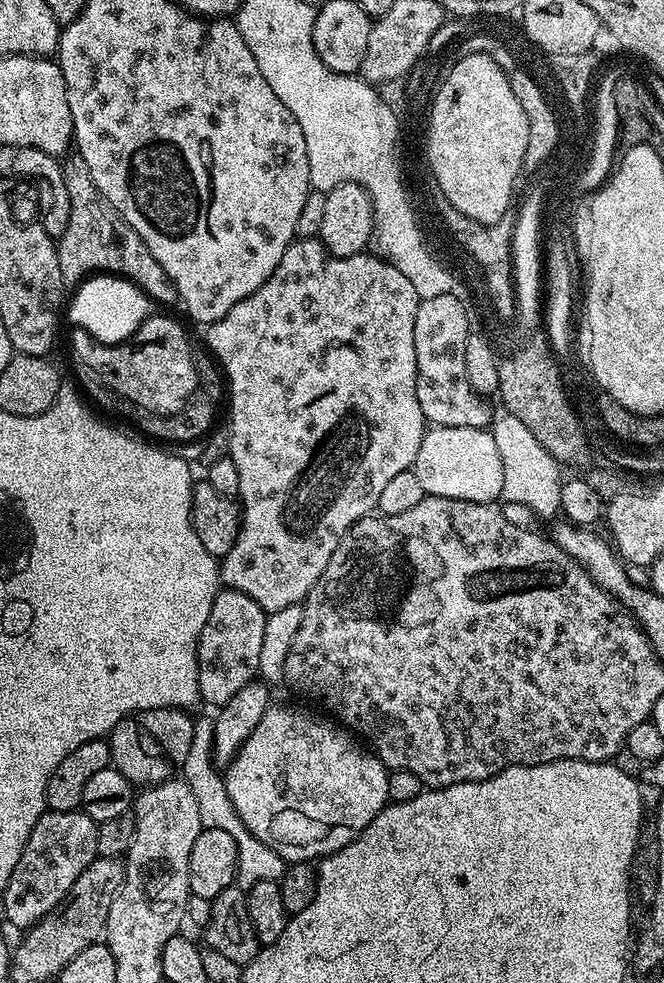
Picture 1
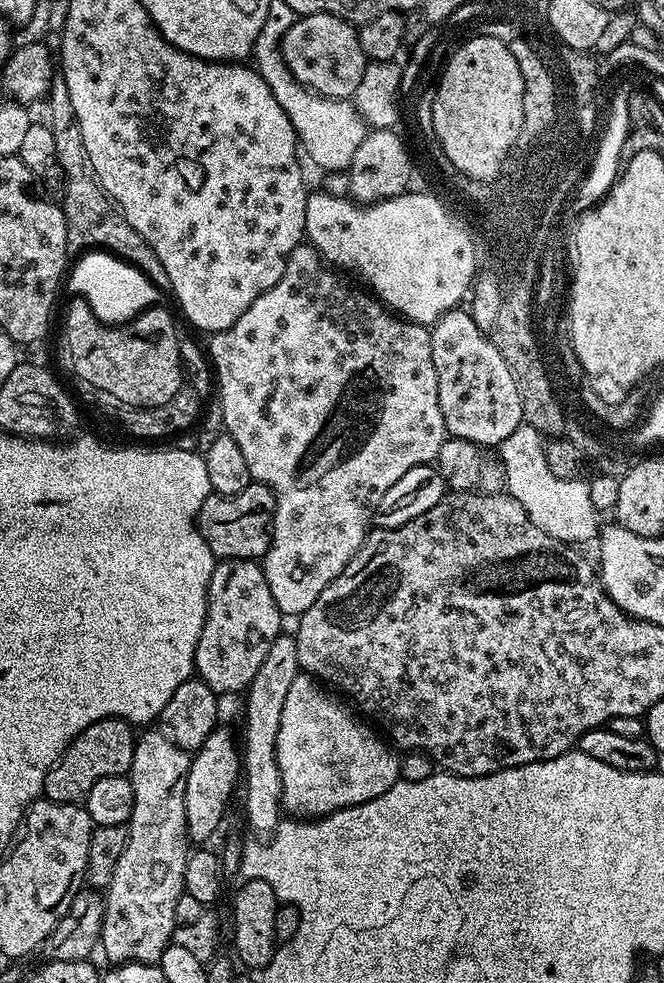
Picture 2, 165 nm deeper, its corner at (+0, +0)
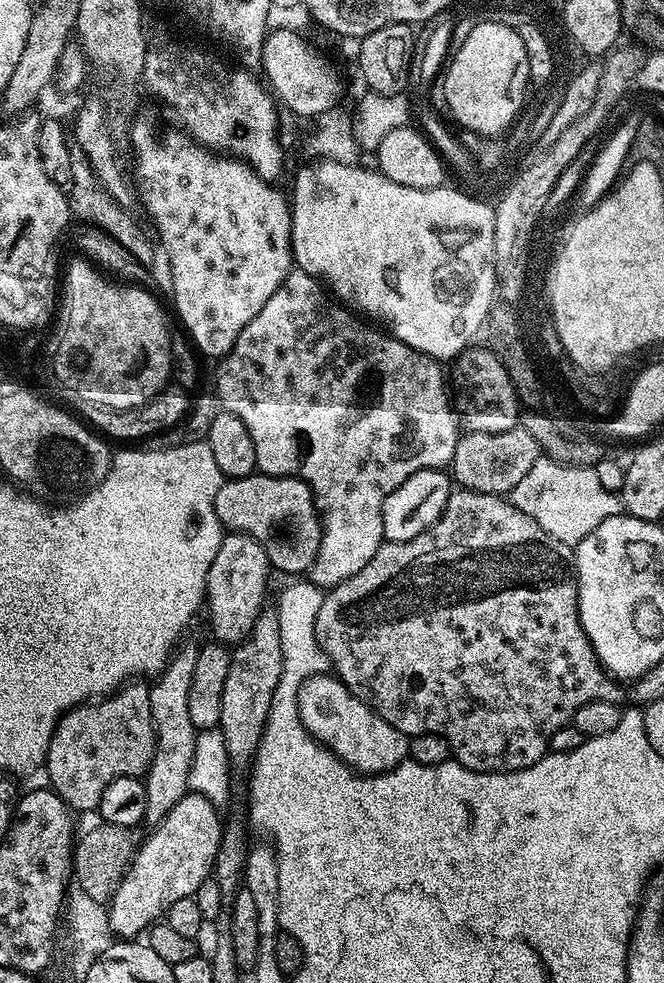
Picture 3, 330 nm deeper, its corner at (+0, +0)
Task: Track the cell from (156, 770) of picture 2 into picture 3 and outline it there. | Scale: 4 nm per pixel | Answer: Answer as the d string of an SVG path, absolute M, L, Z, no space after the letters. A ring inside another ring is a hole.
M195 643L186 644L177 647L176 651L169 656L168 665L151 681L148 689L150 708L156 727L156 753L149 762L148 771L143 777L146 786L144 819L152 826L159 824L161 818L189 791L188 779L198 729L190 722L188 698L190 682L194 678L194 662L198 648Z

